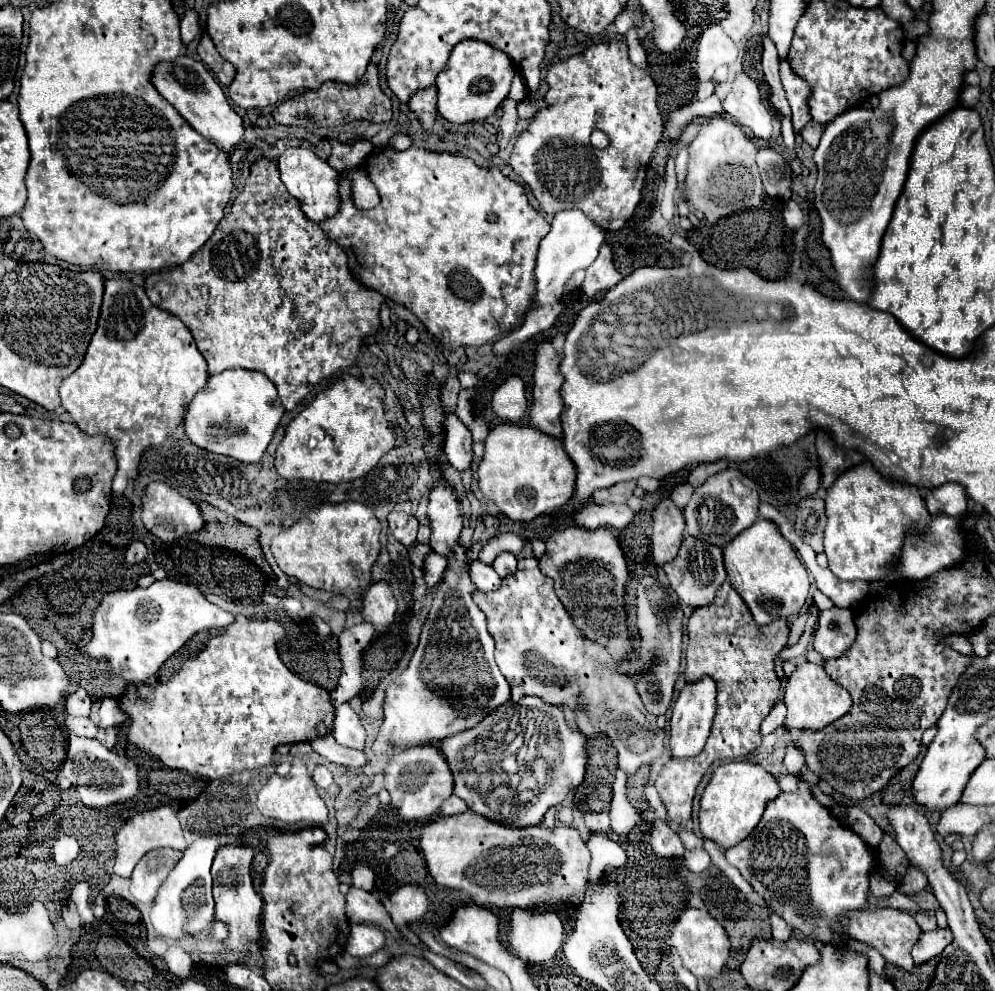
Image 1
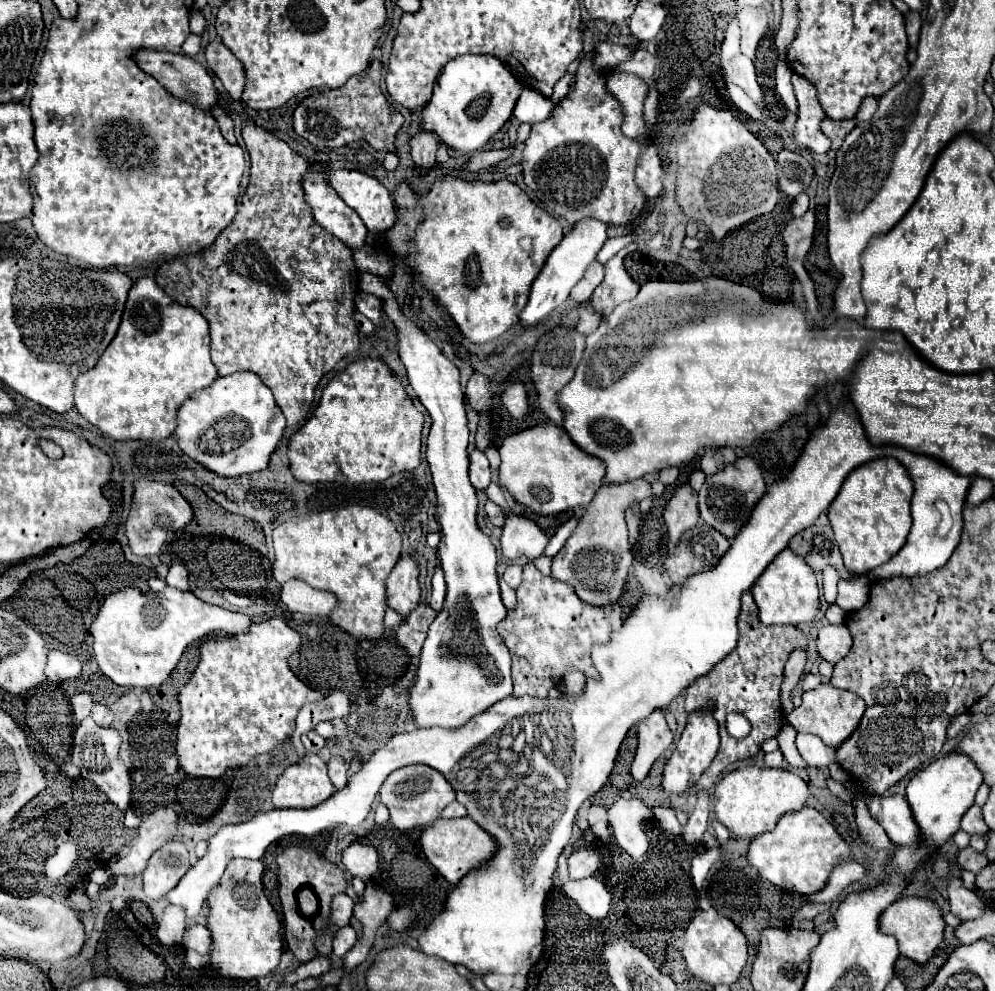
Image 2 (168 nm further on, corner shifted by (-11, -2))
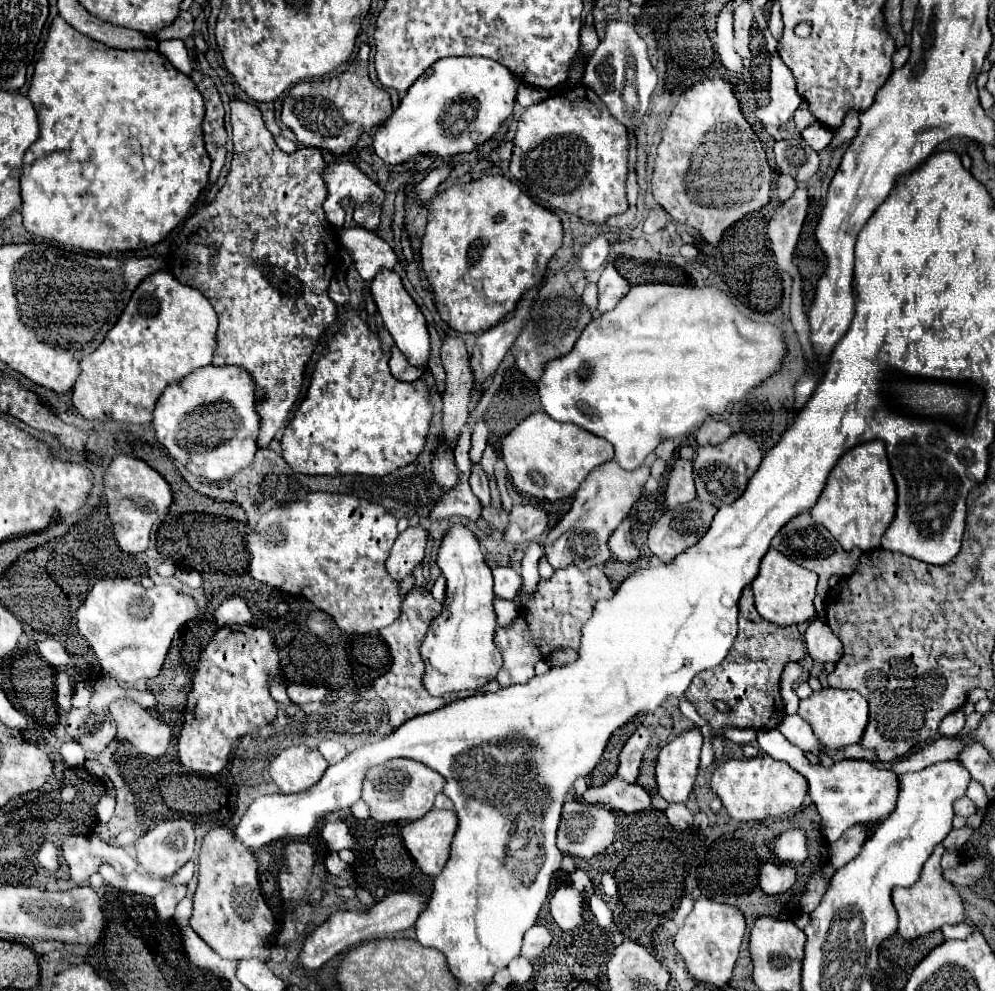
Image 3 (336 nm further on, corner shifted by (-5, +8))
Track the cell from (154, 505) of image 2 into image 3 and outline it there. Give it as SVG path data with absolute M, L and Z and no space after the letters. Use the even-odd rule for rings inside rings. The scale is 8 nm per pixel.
M115 455L105 473L105 493L107 493L109 519L113 523L113 533L119 547L125 553L145 551L149 545L149 531L153 523L159 517L165 517L173 503L169 483L145 461L129 455Z

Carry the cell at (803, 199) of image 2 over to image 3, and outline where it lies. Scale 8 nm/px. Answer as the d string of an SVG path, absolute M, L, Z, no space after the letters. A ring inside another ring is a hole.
M781 175L781 177L777 179L777 195L779 195L781 201L787 201L787 199L793 195L795 189L797 189L797 183L793 181L793 177Z

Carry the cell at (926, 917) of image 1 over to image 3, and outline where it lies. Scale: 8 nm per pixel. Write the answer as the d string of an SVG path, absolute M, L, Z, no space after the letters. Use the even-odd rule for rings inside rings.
M957 923L957 925L945 925L941 927L945 939L959 939L959 937L969 937L973 933L973 927L969 923Z

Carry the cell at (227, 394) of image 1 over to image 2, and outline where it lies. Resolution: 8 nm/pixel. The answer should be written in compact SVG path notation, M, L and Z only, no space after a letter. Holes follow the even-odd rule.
M241 371L219 377L211 387L197 391L177 411L175 441L179 449L219 477L239 477L263 471L285 429L285 417L273 393L257 375Z

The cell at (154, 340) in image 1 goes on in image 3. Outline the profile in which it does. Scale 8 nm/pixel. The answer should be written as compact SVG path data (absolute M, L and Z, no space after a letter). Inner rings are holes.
M159 271L143 279L131 295L119 321L107 333L105 341L81 361L81 375L73 385L73 405L89 421L119 421L149 425L153 409L167 385L183 379L191 371L205 367L213 359L217 333L217 313L197 289L181 285L171 273Z

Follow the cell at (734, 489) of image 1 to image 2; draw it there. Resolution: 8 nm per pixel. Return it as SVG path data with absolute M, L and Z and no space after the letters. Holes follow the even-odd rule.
M741 457L735 463L723 467L723 471L717 471L715 475L707 477L705 485L699 491L701 519L719 533L723 533L727 539L731 539L737 535L743 523L747 523L755 503L763 497L763 493L765 493L765 481L761 467L753 457Z

